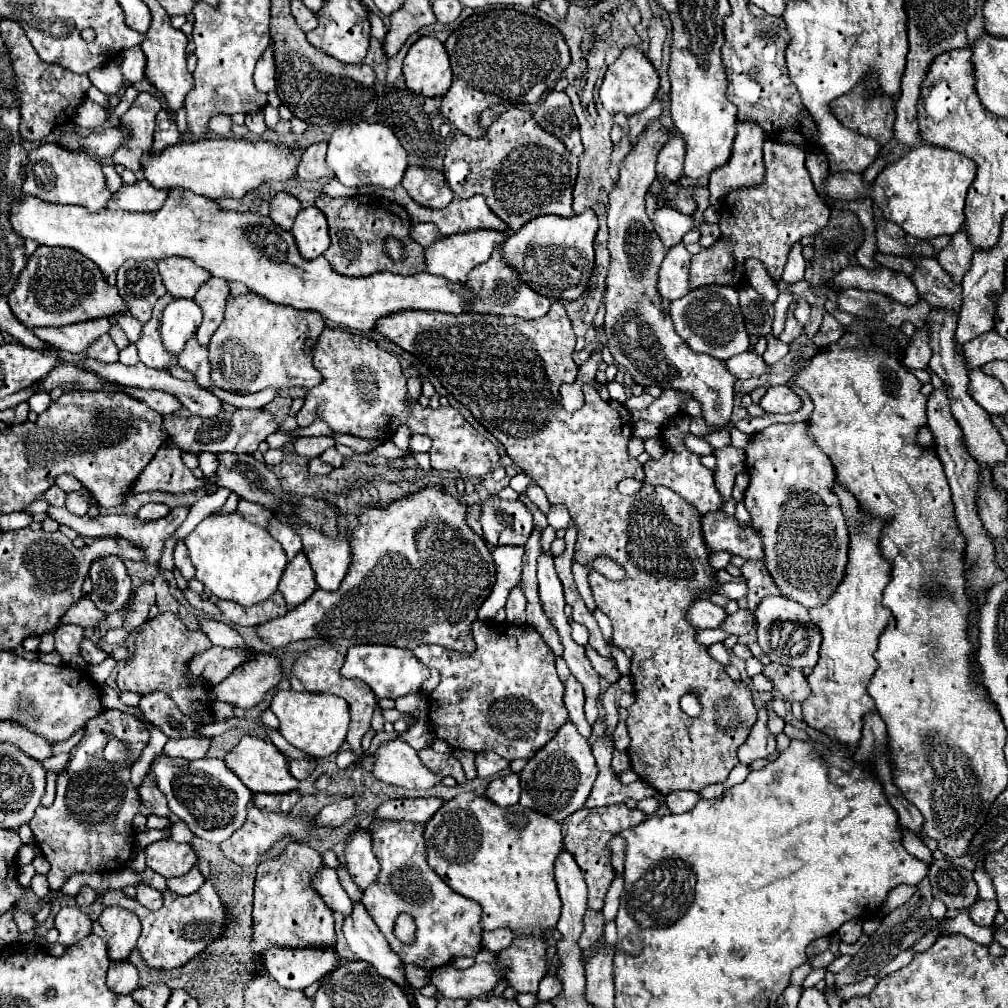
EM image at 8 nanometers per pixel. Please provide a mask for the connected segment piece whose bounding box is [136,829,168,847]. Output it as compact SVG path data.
M148 829L148 831L142 831L142 833L138 833L138 835L136 835L136 839L138 839L138 845L140 845L140 847L146 847L146 845L154 843L154 841L158 839L158 835L168 835L168 829L164 829L164 831Z

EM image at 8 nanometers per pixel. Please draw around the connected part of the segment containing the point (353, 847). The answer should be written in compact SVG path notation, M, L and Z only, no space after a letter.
M358 827L350 831L344 855L346 855L346 867L360 889L366 889L368 885L372 885L372 881L376 881L380 865L372 853L372 841L368 831Z

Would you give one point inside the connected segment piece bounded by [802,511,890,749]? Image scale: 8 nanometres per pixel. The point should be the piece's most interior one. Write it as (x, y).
(851, 622)

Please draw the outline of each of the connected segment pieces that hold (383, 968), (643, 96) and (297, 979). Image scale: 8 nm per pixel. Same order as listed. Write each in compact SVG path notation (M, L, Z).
M356 901L352 913L344 917L342 931L348 947L358 959L372 963L382 977L392 979L398 985L406 985L400 957L392 953L392 949L388 949L384 935L380 933L380 929L376 929L370 913L360 901Z
M626 47L622 51L622 55L606 71L606 77L600 87L600 101L606 111L624 113L630 117L630 115L644 111L654 101L658 87L660 87L660 79L658 79L658 73L654 71L650 59L636 47Z
M270 949L264 955L264 969L286 989L306 989L308 985L312 985L316 979L324 977L328 971L336 969L338 965L338 953L334 949Z

